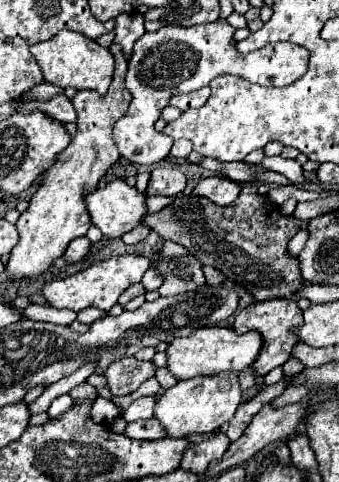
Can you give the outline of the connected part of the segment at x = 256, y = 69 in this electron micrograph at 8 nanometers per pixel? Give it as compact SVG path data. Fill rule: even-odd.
M223 19L195 27L167 25L155 33L145 33L135 41L125 77L125 87L133 95L133 101L129 111L115 123L113 129L121 157L137 165L153 165L169 155L173 139L155 131L155 121L161 117L161 111L167 107L169 99L177 93L197 91L209 85L209 81L221 73L233 73L259 85L283 87L307 71L309 51L293 43L271 43L249 55L239 55L231 41L233 27Z

